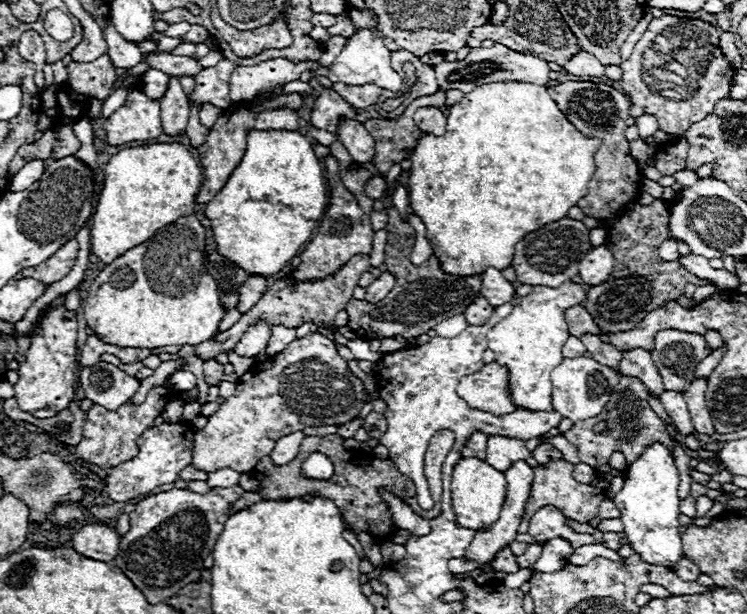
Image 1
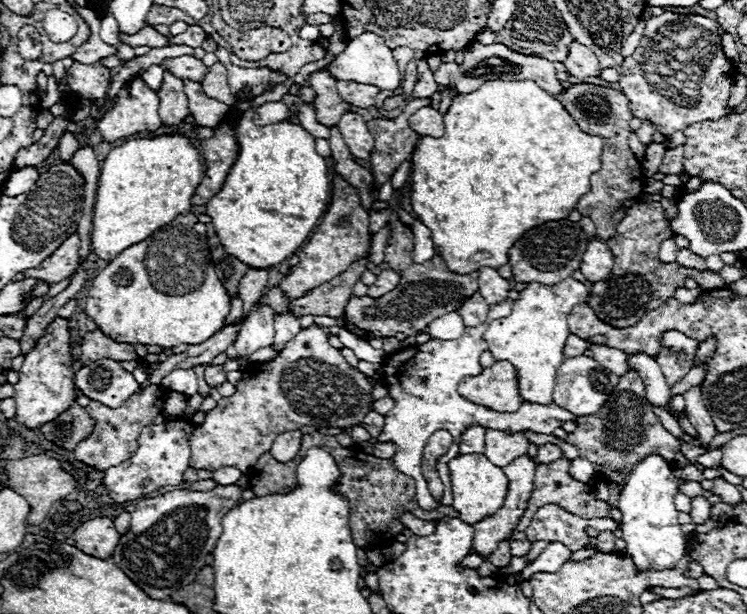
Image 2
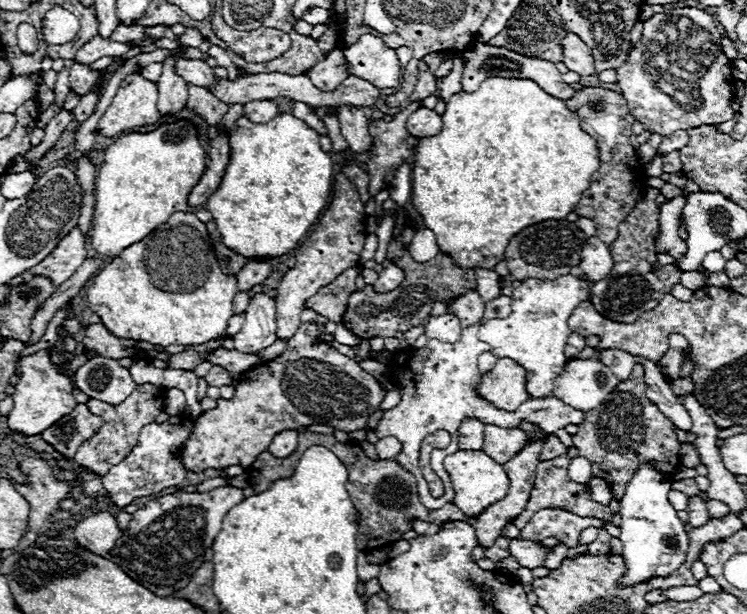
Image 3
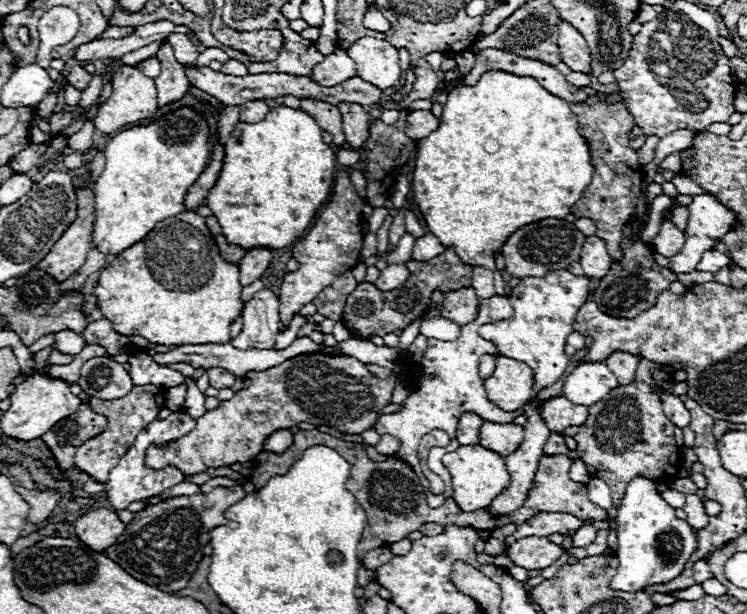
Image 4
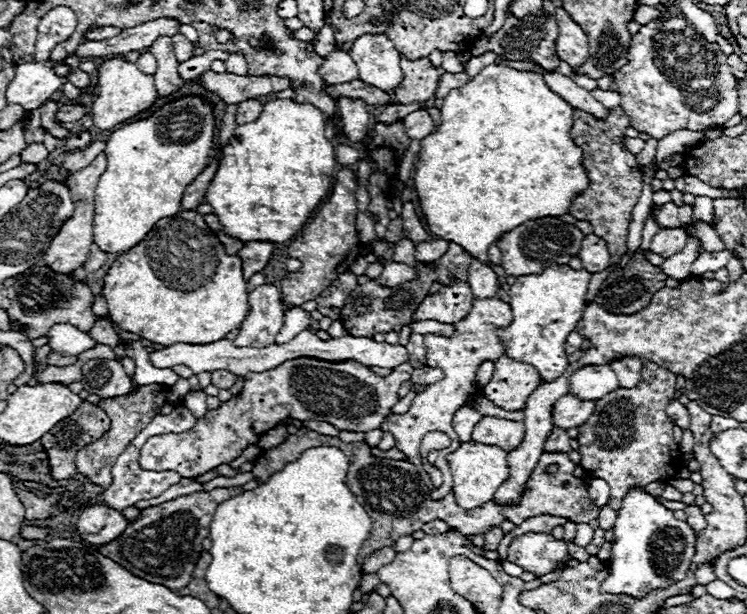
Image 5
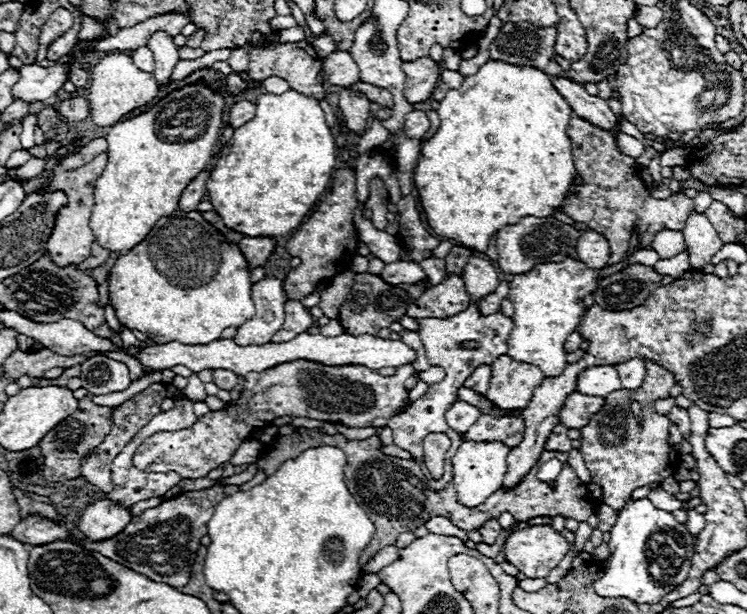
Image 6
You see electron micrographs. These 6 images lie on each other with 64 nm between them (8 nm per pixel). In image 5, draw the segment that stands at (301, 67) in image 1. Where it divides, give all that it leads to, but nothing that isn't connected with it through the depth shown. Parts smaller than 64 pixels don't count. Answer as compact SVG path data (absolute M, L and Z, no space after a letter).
M206 50L202 56L194 56L194 58L186 60L186 62L182 62L178 70L180 70L180 74L182 74L184 80L192 80L192 78L198 76L200 72L210 70L210 64L212 64L214 60L222 60L222 62L224 62L226 58L228 58L228 54L222 52L222 50Z

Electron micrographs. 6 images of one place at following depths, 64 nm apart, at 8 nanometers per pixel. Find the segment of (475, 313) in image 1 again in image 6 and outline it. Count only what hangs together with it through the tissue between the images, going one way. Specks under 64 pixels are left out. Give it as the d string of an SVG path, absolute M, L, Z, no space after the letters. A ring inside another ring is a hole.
M458 276L444 278L436 288L426 290L416 302L410 304L407 316L410 318L452 318L458 312L464 312L472 302L472 296L464 288L464 280ZM430 312L432 314L426 314Z

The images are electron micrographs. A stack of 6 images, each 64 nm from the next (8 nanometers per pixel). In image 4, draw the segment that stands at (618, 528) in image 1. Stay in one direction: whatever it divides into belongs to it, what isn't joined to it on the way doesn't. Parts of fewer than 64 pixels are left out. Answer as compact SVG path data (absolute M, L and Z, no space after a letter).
M538 512L530 520L518 526L516 534L505 538L506 547L516 539L526 538L526 536L550 536L550 534L562 534L562 536L572 536L580 526L592 524L593 520L580 520L572 514L564 512Z

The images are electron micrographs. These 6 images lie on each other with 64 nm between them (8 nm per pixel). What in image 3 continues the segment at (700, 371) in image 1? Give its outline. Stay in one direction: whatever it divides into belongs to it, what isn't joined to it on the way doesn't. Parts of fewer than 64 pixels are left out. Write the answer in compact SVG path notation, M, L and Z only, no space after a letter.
M689 375L687 377L680 377L678 380L672 381L670 386L675 395L685 396L693 391L694 383L692 381L691 375Z

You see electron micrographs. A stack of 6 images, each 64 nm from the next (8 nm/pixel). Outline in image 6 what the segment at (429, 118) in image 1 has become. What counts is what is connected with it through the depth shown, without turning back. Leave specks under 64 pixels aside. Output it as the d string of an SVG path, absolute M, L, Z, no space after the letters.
M412 110L408 112L406 116L406 122L404 122L404 134L408 138L416 138L416 140L422 140L422 136L428 132L430 128L430 120L426 116L426 112L422 110Z

